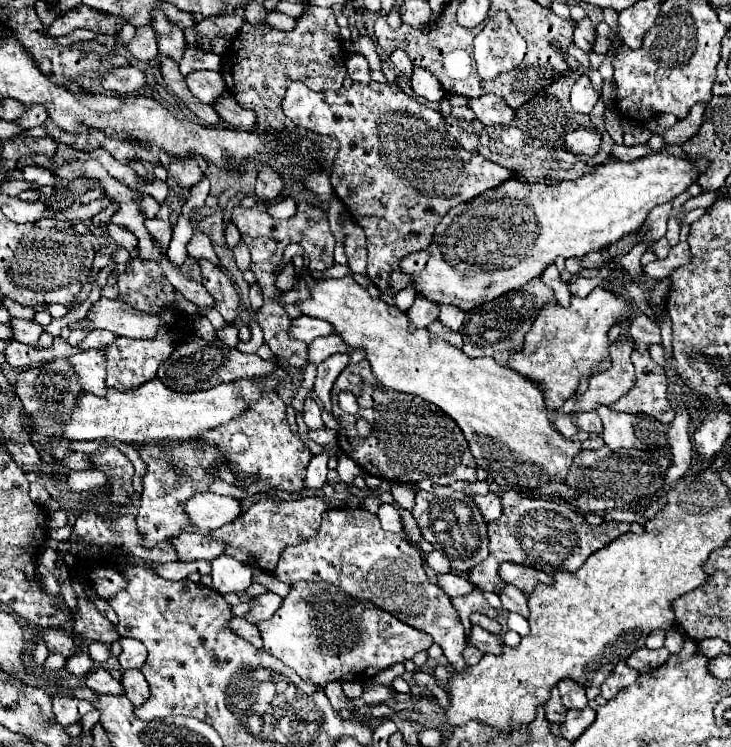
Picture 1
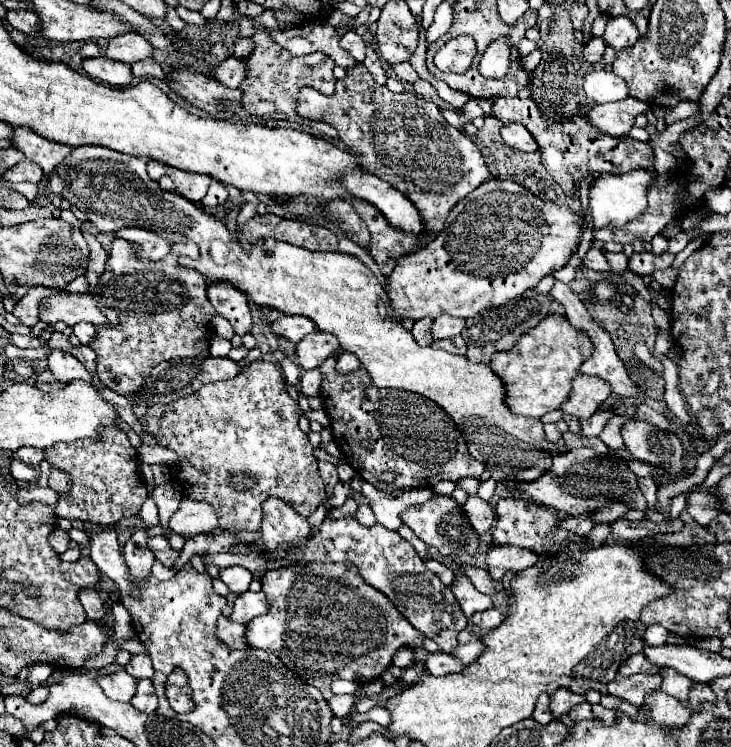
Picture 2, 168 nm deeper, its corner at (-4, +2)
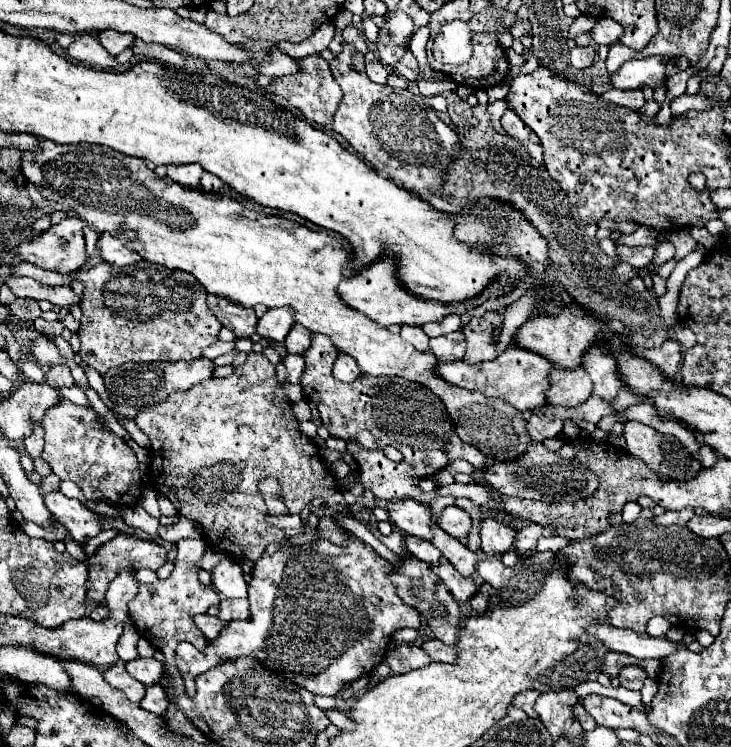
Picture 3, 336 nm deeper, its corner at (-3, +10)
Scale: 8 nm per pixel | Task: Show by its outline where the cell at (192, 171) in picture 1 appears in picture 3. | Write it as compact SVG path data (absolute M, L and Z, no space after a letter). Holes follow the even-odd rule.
M184 164L184 166L168 166L168 176L184 186L190 188L198 188L200 186L200 176L202 176L202 168L200 164Z

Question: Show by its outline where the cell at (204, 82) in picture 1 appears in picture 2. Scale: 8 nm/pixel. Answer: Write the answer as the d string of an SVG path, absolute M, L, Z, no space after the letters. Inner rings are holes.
M227 58L219 66L215 66L207 76L219 80L229 88L239 88L239 84L245 78L245 62L239 58Z

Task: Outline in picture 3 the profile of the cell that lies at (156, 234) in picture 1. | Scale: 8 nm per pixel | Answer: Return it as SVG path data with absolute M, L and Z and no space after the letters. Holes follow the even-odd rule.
M104 232L100 236L100 256L102 256L102 260L108 262L114 268L122 268L122 266L140 262L142 258L136 252L126 248L126 244L124 244L126 240L128 238L120 238L120 236L112 236L112 234Z

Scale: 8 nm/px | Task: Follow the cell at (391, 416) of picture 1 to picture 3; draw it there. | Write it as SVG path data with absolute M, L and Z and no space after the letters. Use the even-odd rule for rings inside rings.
M312 334L312 344L304 354L306 370L300 380L300 386L304 398L316 404L320 420L326 422L326 430L330 436L342 438L348 442L348 446L354 446L350 442L350 436L358 434L360 430L370 430L374 434L376 440L374 450L364 448L350 452L360 466L360 480L364 488L372 490L376 498L380 500L390 500L390 496L400 498L400 490L394 492L394 480L400 482L400 486L404 486L404 478L430 478L438 470L446 468L450 460L456 458L464 458L474 468L484 466L486 456L458 438L446 406L432 390L404 378L370 374L362 374L352 384L344 384L332 376L334 358L336 358L334 344L322 334ZM384 444L396 446L402 452L404 460L400 464L390 462L382 452Z

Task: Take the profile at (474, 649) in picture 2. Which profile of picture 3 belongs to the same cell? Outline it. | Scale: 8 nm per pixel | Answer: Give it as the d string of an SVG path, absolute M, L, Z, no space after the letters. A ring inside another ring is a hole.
M426 640L420 648L428 656L432 656L434 662L448 662L448 664L452 664L456 660L456 648L454 646L446 646L440 640Z

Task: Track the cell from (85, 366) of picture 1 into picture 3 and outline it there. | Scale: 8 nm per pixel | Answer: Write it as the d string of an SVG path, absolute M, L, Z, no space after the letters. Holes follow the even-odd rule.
M36 336L32 340L32 346L28 348L28 354L32 352L32 358L40 364L40 366L56 366L56 364L64 364L66 360L58 354L58 348L52 340L48 340L46 336Z

